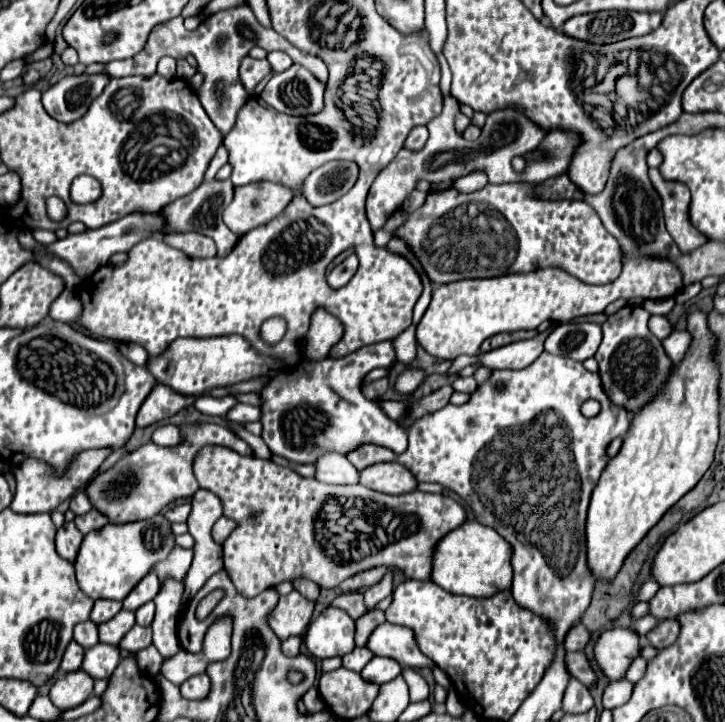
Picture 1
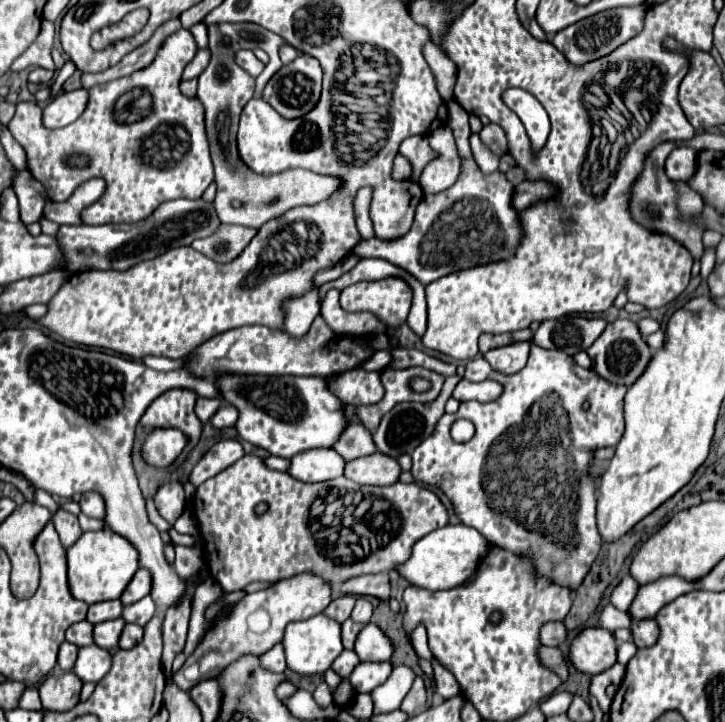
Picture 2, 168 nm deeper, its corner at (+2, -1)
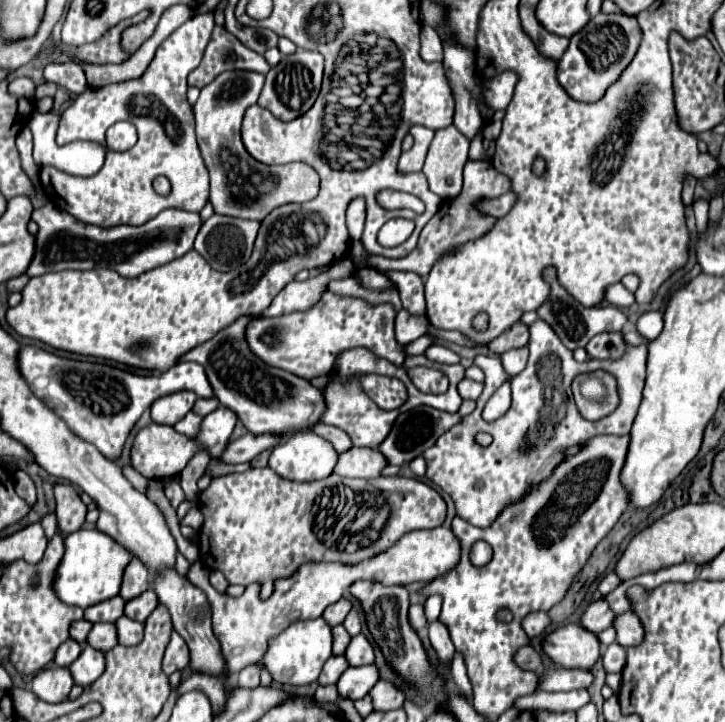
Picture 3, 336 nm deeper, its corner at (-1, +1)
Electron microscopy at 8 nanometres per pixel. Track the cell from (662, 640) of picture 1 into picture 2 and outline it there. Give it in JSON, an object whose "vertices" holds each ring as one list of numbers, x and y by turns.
{"vertices":[[652,618,632,622,632,624,630,624,630,630,632,630,632,640,634,640,634,644,636,644,638,648,652,646,654,640,658,638,658,624,656,624,656,620,652,620]]}

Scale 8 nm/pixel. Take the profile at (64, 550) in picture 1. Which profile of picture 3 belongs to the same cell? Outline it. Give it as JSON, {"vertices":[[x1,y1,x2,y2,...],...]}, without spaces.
{"vertices":[[55,486,55,514,57,514,57,528,65,534,81,530,85,524,85,504,81,502,79,494,71,486]]}

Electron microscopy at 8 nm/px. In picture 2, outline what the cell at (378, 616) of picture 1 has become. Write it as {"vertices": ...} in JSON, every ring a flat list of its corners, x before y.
{"vertices":[[344,620,340,626,342,626,342,646,346,650,352,650,354,648,354,640,356,640,358,632,362,630,362,624,354,624,352,620]]}

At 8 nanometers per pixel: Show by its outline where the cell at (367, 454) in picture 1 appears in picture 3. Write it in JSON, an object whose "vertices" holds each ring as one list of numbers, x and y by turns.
{"vertices":[[319,422,317,426,313,426,313,432,319,434,321,438,329,440,339,454,343,454,345,450,349,450,351,444,353,444,351,438,349,438,349,434,345,434,341,428,335,428,335,426,329,426,329,424,323,424,323,422]]}

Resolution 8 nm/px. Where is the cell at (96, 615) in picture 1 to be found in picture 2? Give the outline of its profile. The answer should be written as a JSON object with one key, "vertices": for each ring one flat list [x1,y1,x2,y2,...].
{"vertices":[[110,600,110,602,102,602,102,604,94,604,88,608,88,616,86,620,90,624,98,624,98,622,106,622,106,620,114,620,122,616,122,604,120,600]]}

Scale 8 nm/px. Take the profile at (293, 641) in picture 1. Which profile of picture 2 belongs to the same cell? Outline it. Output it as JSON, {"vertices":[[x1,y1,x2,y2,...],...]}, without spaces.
{"vertices":[[276,644,270,652,262,654,260,656,260,666,266,668,266,670,270,670,270,672,276,672,276,674,284,672,286,670,286,660,282,656,282,646]]}

